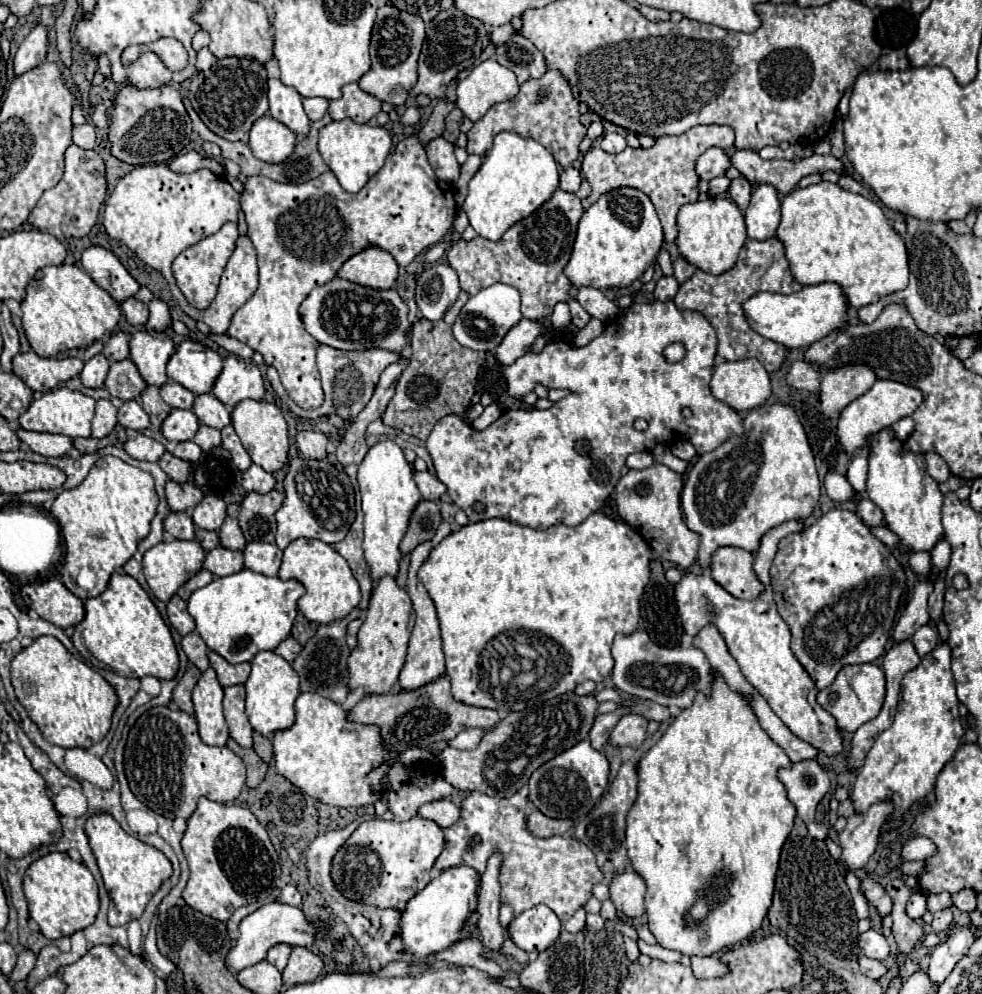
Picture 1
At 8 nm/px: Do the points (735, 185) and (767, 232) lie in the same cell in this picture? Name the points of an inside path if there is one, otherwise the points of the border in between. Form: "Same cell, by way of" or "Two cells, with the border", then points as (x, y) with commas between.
Two cells, with the border (744, 212), (745, 209), (748, 207), (753, 192), (753, 187)

